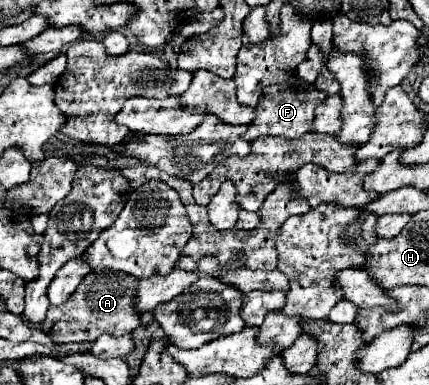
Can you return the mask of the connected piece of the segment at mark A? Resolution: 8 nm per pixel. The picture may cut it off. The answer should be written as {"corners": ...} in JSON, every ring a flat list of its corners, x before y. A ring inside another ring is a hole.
{"corners":[[88,273,82,279,82,285,70,295,64,305,50,307,42,331,50,335,54,343,86,343,94,341,100,335,126,335,132,333,140,325,140,315,134,311,134,291,138,279,126,273,110,273,110,275,94,275]]}

